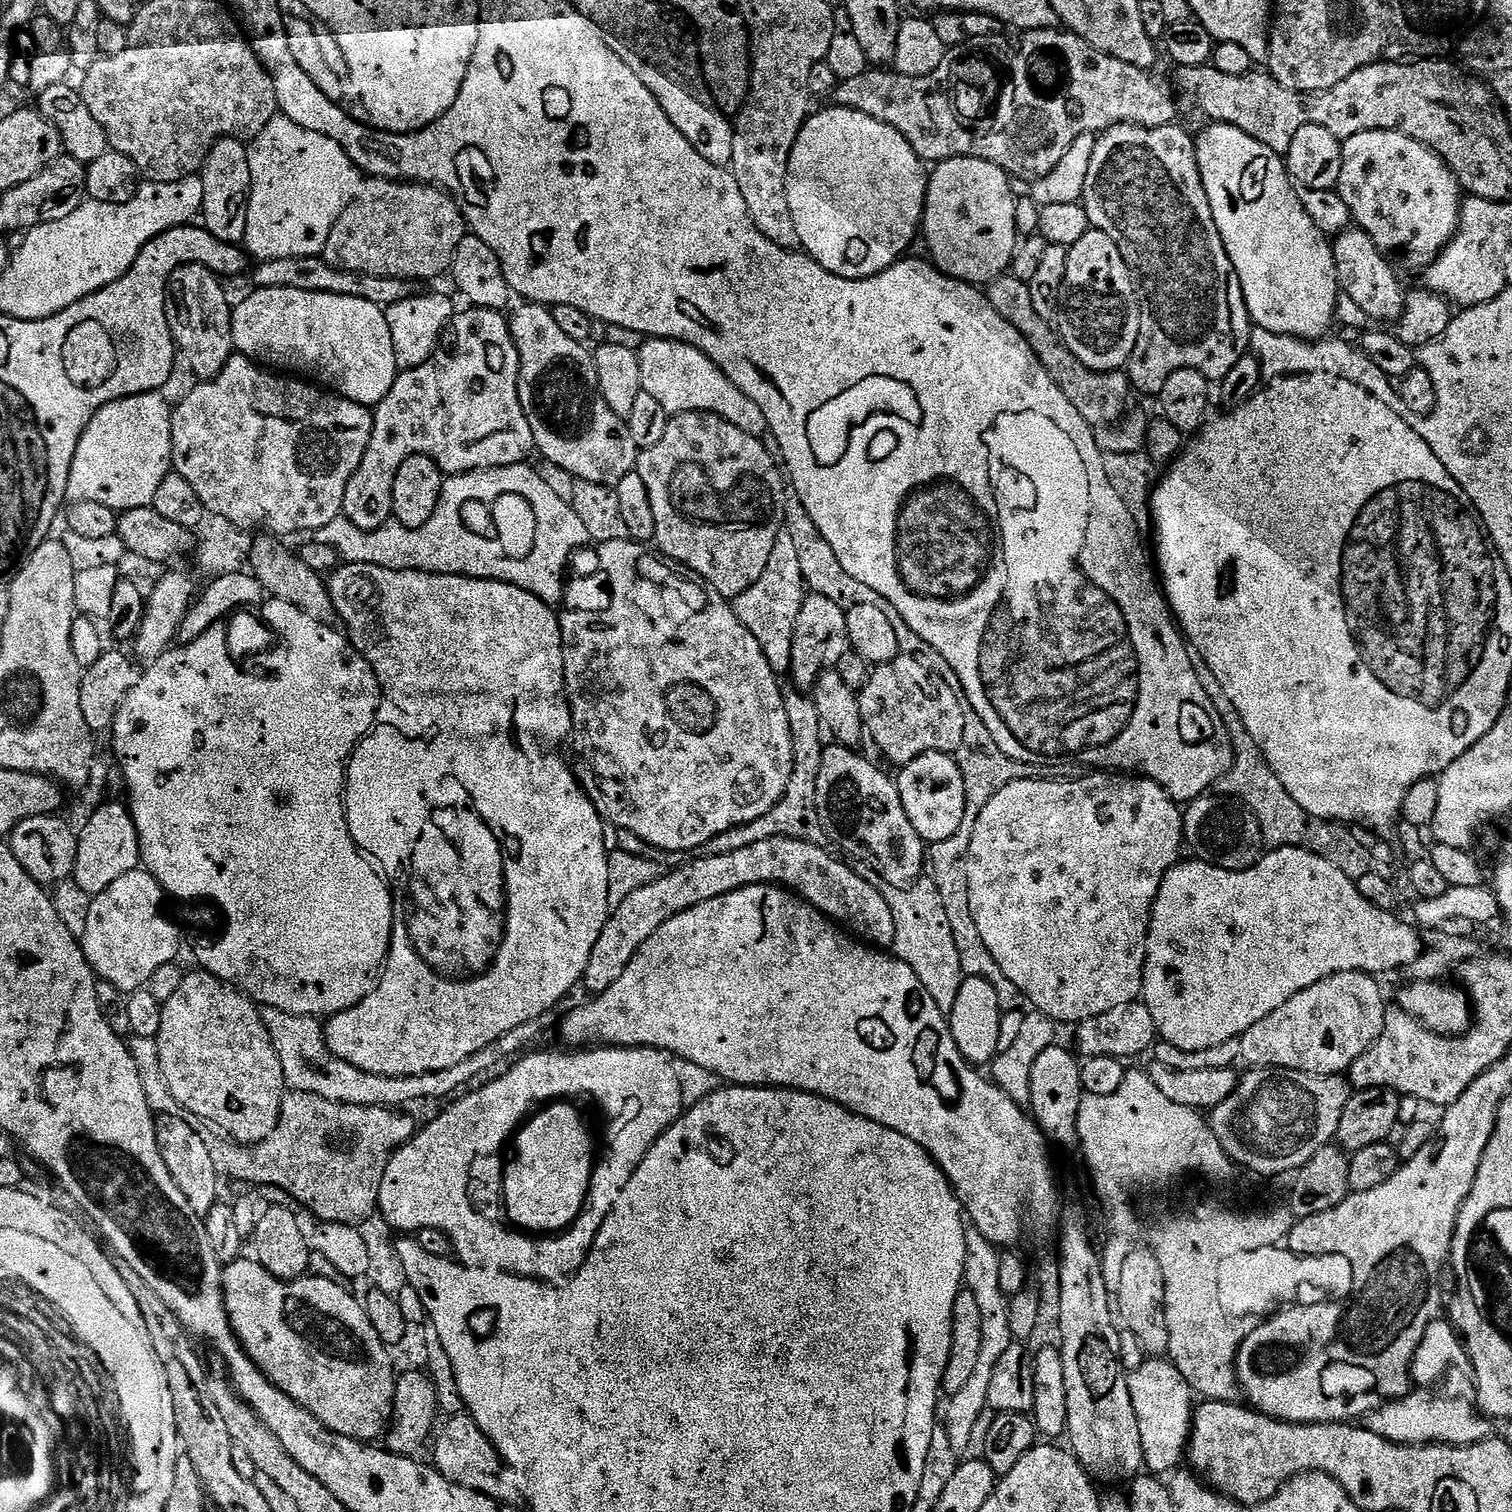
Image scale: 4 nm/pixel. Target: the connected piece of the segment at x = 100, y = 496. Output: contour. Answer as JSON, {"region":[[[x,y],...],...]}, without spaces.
{"region":[[[147,392],[130,398],[122,398],[102,406],[84,427],[78,450],[74,450],[74,462],[70,466],[70,482],[67,499],[71,502],[98,502],[110,506],[117,514],[151,505],[162,478],[172,467],[172,410],[173,405],[163,400],[160,392]]]}

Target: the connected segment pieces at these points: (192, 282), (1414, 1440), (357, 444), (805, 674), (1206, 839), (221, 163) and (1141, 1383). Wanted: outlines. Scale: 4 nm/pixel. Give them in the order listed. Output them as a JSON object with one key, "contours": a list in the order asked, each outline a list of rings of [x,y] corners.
{"contours":[[[[187,264],[182,266],[172,279],[168,281],[168,298],[164,301],[164,315],[166,328],[170,333],[170,339],[178,349],[179,355],[192,367],[192,372],[201,381],[214,380],[218,373],[229,367],[228,359],[234,356],[232,347],[232,310],[233,305],[228,304],[228,296],[224,293],[221,277],[211,272],[201,264]]],[[[1412,1390],[1384,1403],[1366,1417],[1366,1427],[1392,1444],[1423,1446],[1425,1444],[1476,1444],[1491,1437],[1493,1421],[1478,1411],[1469,1397],[1450,1398],[1436,1390]]],[[[284,374],[273,376],[276,377],[272,380],[272,396],[270,394],[260,394],[260,530],[277,538],[288,538],[284,536],[292,536],[295,532],[315,534],[318,529],[330,526],[330,522],[337,520],[343,513],[346,486],[350,486],[350,478],[354,478],[354,474],[370,446],[374,412],[371,407],[358,402],[350,402],[344,396],[337,396],[335,392],[325,390],[315,383],[307,382],[308,384],[303,384],[300,381],[303,379],[289,378]]],[[[808,594],[804,597],[804,605],[798,614],[798,622],[794,630],[792,643],[792,671],[790,680],[800,688],[815,689],[821,683],[827,668],[832,668],[844,655],[849,655],[848,627],[846,626],[847,611],[836,605],[831,596]]],[[[1212,795],[1200,796],[1183,809],[1184,838],[1187,847],[1192,847],[1191,855],[1210,866],[1231,872],[1252,868],[1266,851],[1258,818],[1247,807],[1239,808],[1220,796]]],[[[227,138],[209,150],[204,167],[199,173],[204,187],[204,207],[202,224],[214,238],[227,244],[239,245],[246,234],[246,214],[248,213],[248,194],[252,191],[248,148],[239,140]]],[[[1167,1358],[1148,1360],[1136,1369],[1127,1373],[1130,1402],[1134,1402],[1134,1414],[1138,1418],[1138,1434],[1142,1434],[1142,1450],[1144,1451],[1144,1468],[1152,1474],[1171,1473],[1179,1460],[1186,1456],[1188,1438],[1192,1431],[1192,1414],[1194,1411],[1194,1392],[1189,1388],[1178,1368],[1170,1366]]]]}

